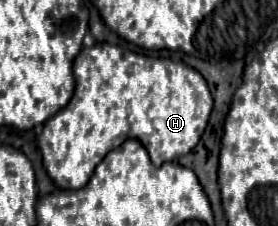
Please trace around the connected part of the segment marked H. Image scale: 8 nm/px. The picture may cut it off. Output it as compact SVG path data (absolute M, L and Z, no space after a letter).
M109 43L83 47L73 61L73 75L77 81L73 99L65 109L61 109L43 125L43 133L39 135L43 165L49 177L61 189L75 191L79 187L85 187L87 179L91 179L95 167L103 161L103 157L111 149L123 145L127 139L141 141L155 167L161 167L167 161L187 155L201 139L213 109L213 97L209 93L207 81L201 77L199 71L183 63L175 63L171 59L145 57Z

